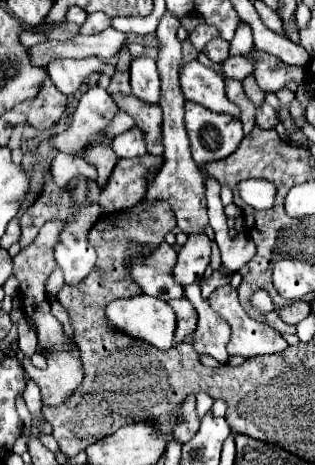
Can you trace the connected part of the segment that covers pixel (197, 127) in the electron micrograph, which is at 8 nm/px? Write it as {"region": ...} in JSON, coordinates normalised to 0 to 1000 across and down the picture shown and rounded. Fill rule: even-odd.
{"region":[[[590,217],[584,234],[584,265],[603,295],[603,320],[629,355],[711,342],[756,320],[775,295],[768,260],[756,252],[667,239],[610,217]]]}

